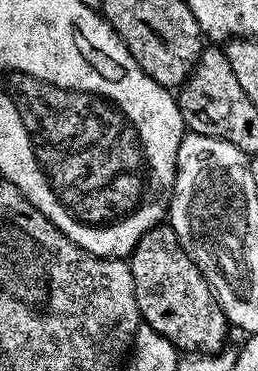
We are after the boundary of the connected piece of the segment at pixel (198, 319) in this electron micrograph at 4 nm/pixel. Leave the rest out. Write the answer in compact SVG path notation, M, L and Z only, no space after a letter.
M168 225L152 227L135 245L127 262L135 281L137 308L144 326L155 329L181 353L214 355L226 346L231 324L203 277L203 273L187 257L179 237Z

